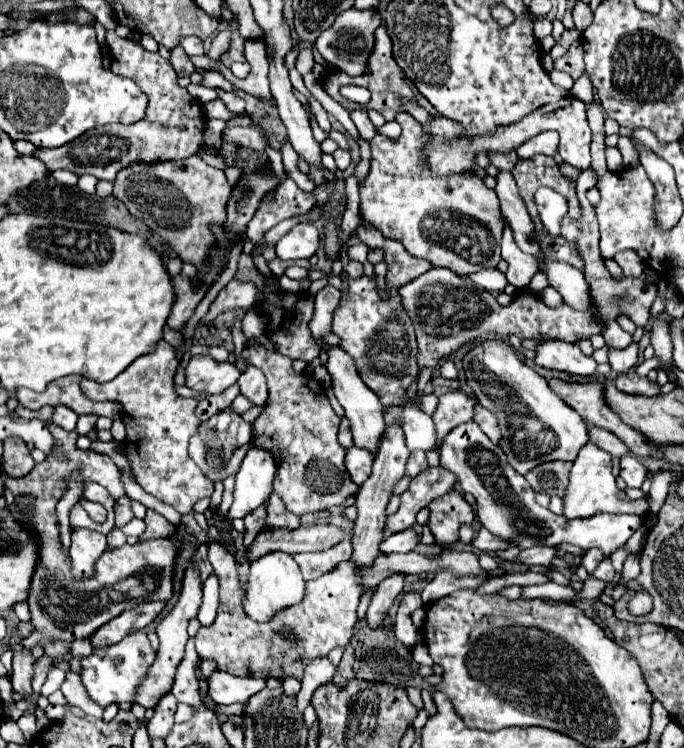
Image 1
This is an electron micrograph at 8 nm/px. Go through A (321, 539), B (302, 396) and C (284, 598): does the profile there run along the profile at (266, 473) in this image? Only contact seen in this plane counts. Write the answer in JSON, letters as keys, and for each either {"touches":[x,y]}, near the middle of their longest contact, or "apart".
{"A":"apart","B":{"touches":[273,458]},"C":"apart"}

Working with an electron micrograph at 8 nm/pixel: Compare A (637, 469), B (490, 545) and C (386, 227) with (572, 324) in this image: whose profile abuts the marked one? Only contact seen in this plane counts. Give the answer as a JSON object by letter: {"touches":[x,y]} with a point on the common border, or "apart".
{"A":"apart","B":"apart","C":{"touches":[449,270]}}

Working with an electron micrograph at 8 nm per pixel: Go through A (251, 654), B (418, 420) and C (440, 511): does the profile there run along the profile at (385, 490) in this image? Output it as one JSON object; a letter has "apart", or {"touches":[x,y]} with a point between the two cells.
{"A":{"touches":[362,564]},"B":{"touches":[403,433]},"C":"apart"}

